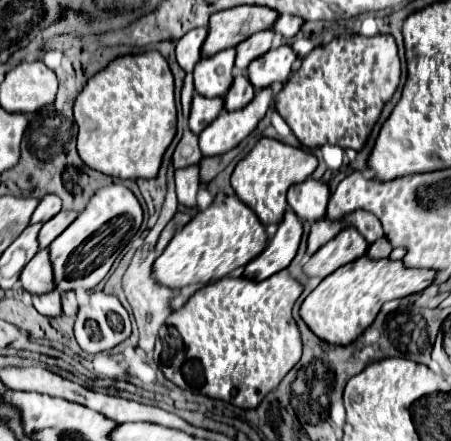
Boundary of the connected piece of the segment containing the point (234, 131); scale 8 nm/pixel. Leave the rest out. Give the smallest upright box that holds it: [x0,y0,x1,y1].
[199,89,271,157]

